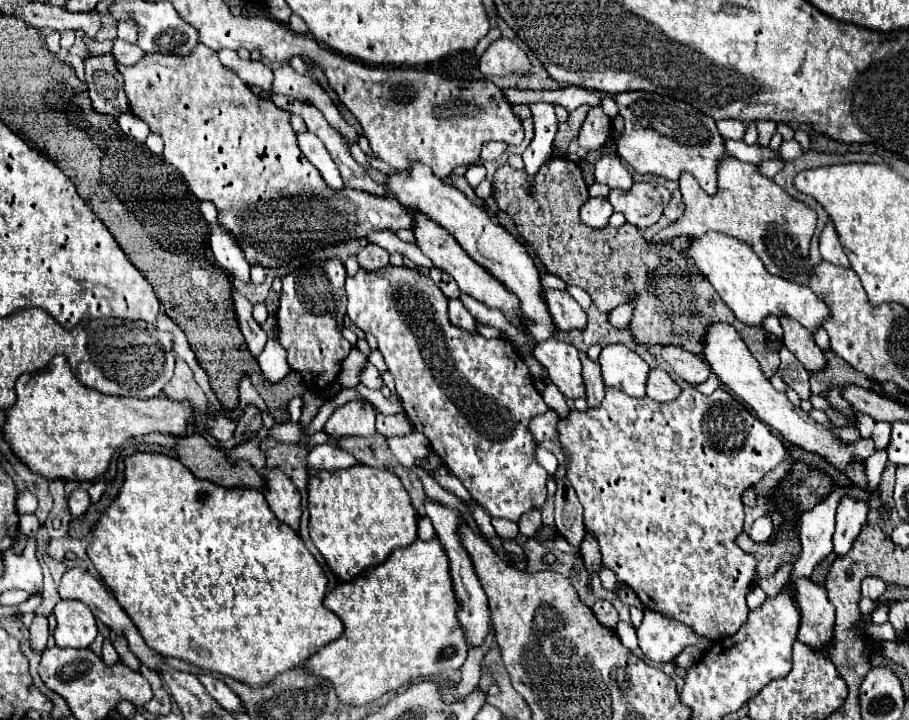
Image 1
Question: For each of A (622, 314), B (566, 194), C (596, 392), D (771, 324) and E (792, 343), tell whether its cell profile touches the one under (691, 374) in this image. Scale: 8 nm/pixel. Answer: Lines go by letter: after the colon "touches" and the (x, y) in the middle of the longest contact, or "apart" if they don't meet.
A: apart
B: touches (685, 350)
C: apart
D: apart
E: apart

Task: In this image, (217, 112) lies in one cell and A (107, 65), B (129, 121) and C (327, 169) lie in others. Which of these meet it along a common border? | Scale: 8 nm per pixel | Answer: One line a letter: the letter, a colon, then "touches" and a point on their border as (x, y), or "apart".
A: touches (123, 84)
B: touches (140, 120)
C: touches (314, 166)

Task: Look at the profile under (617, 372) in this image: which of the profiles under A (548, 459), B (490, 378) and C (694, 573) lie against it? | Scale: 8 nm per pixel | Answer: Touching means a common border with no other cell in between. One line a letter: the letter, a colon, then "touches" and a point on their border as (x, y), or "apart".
A: apart
B: apart
C: touches (626, 392)

